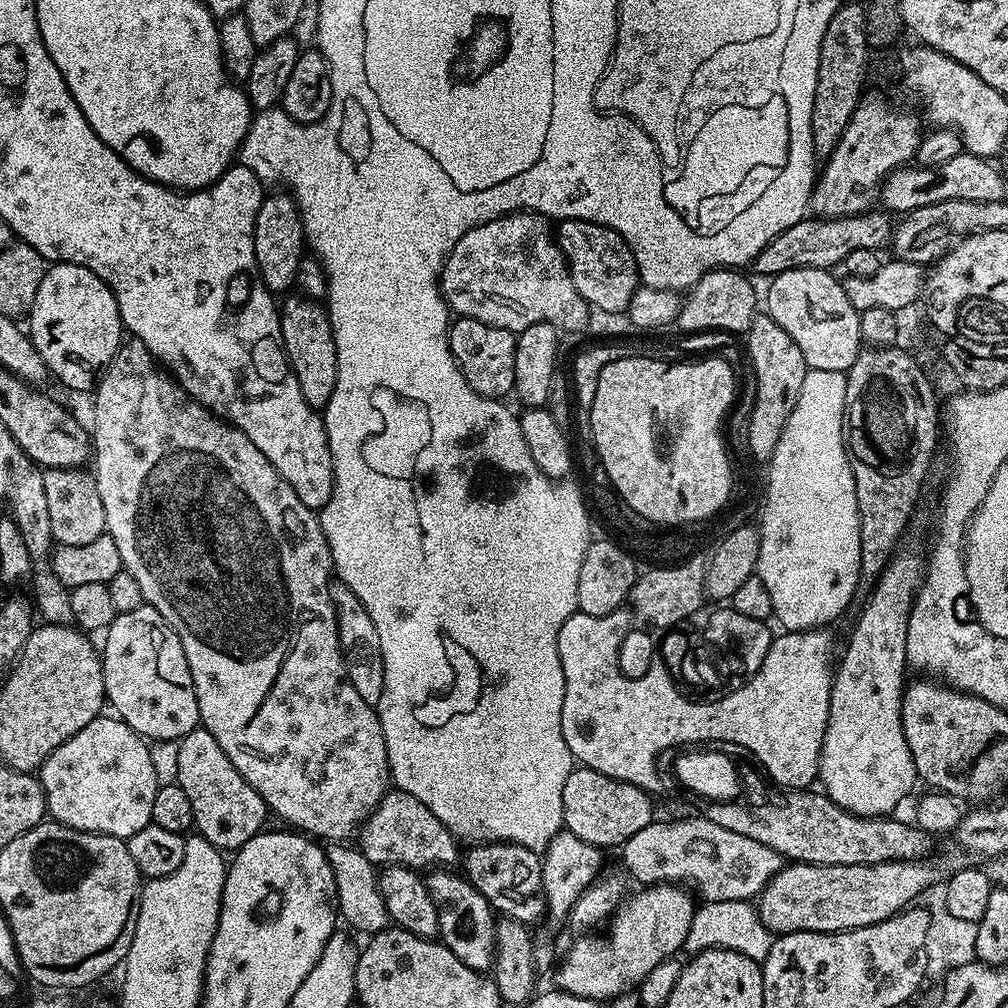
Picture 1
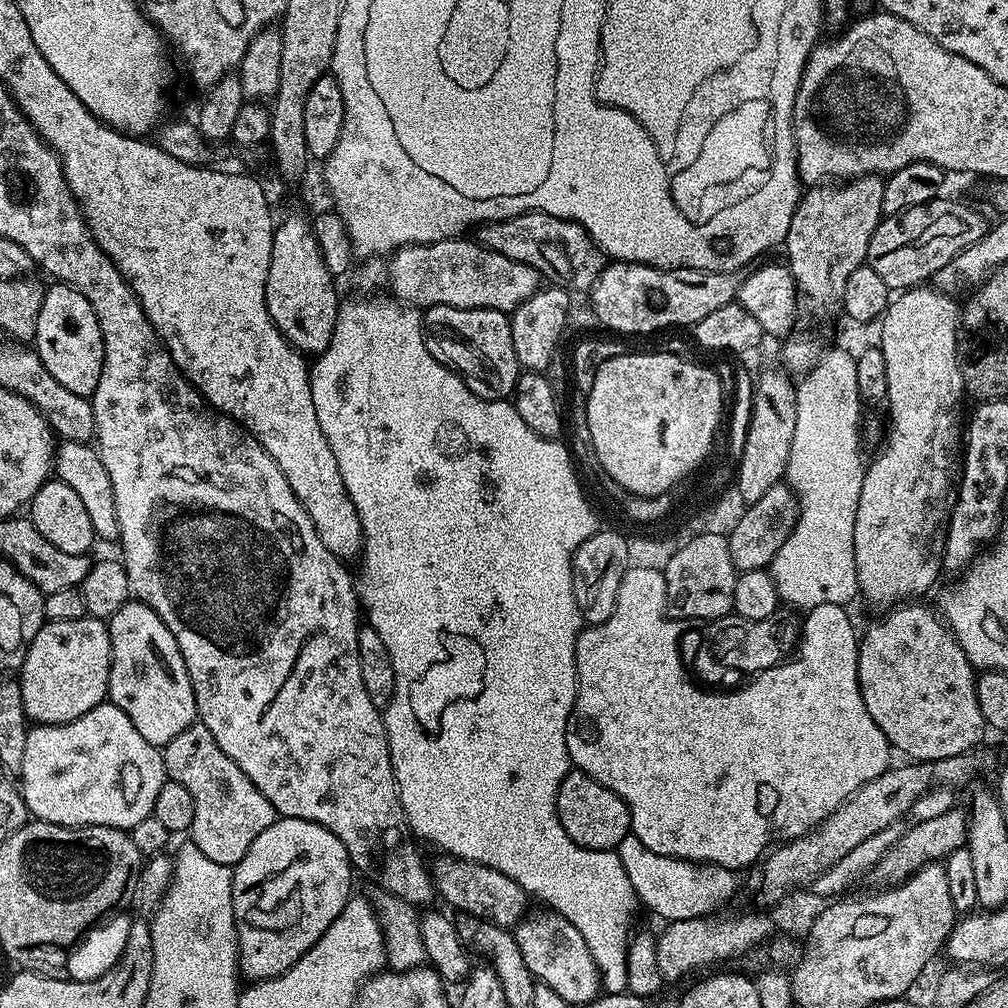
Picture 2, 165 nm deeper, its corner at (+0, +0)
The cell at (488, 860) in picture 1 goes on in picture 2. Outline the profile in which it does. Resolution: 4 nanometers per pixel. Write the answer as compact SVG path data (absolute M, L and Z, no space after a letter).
M551 910L540 911L544 912L533 911L525 915L514 929L518 948L529 968L529 974L554 990L569 1006L587 1006L602 992L600 971L594 962L592 948L586 946L583 932L574 930L574 926L566 922L566 918Z

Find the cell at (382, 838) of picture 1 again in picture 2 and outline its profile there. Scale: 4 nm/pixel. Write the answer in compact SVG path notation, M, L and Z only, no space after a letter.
M441 855L439 859L436 865L431 865L430 873L441 901L444 899L464 916L477 916L504 929L515 929L524 919L529 911L530 896L522 886L518 886L518 882L514 882L514 878L506 878L506 874L498 870L469 860L457 860L455 856Z

